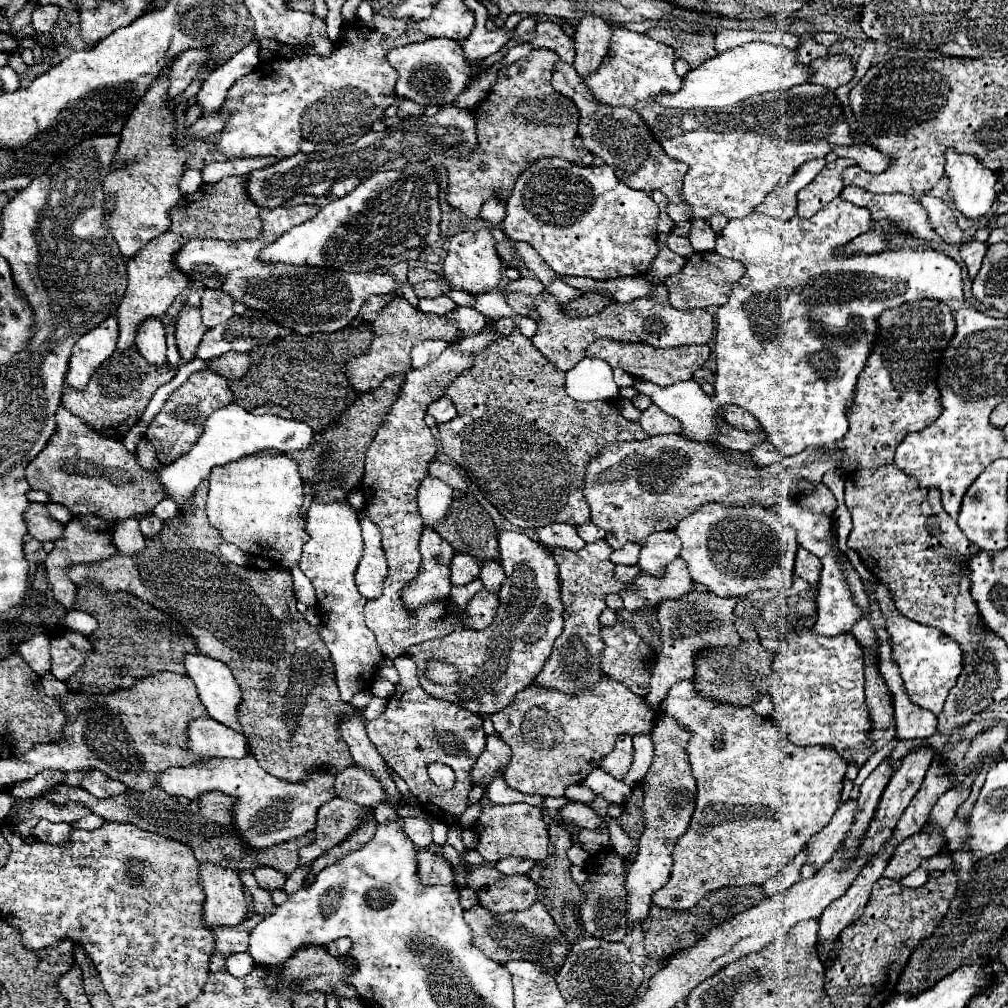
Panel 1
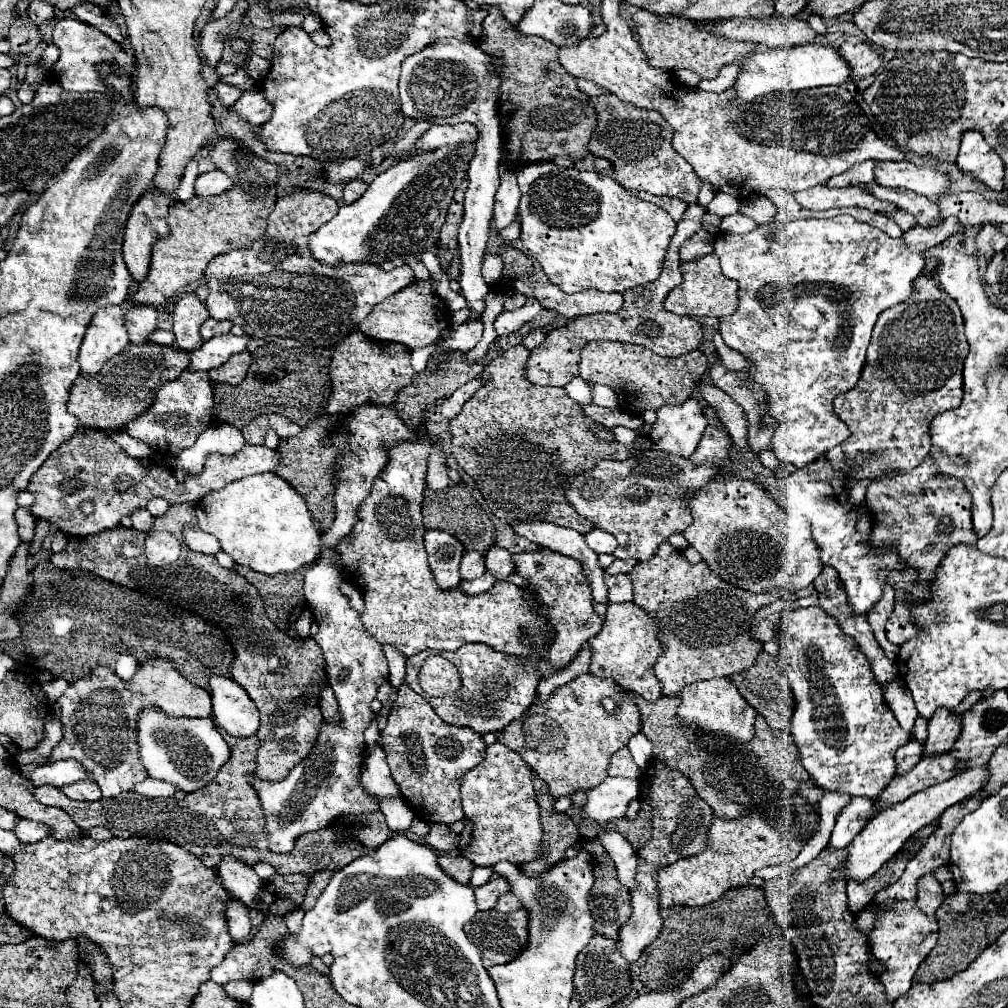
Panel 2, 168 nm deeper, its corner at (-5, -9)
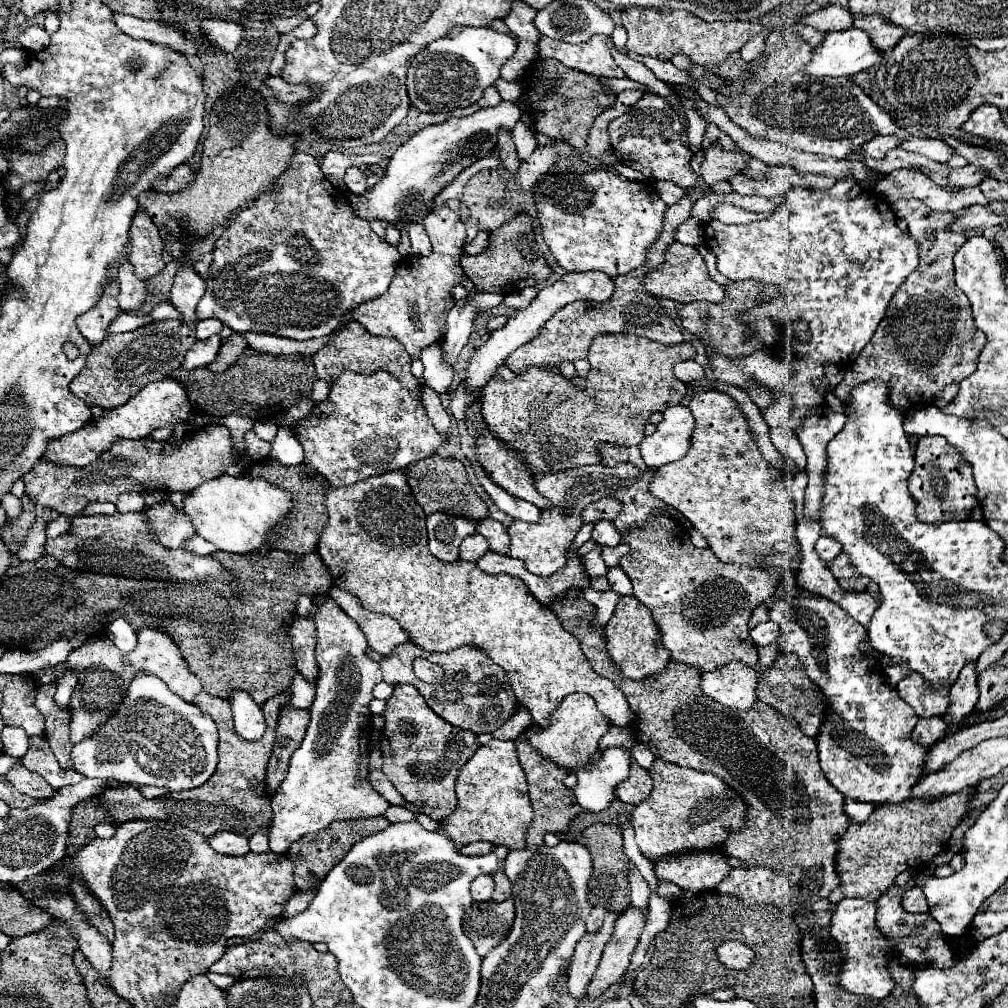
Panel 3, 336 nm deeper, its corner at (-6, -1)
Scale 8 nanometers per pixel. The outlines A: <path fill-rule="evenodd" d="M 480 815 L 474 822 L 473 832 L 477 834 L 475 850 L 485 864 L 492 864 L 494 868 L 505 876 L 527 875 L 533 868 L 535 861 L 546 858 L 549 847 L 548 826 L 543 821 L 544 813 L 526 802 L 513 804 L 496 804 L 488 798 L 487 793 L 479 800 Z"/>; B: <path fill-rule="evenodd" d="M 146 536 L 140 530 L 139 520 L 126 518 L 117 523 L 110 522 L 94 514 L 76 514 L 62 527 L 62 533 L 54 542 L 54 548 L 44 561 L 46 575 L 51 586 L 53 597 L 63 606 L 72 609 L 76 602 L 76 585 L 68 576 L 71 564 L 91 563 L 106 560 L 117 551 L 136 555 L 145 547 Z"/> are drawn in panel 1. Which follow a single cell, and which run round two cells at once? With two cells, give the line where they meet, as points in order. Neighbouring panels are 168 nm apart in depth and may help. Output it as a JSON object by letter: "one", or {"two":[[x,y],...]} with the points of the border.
{"A":{"two":[[534,861],[528,857],[506,856],[493,864]]},"B":{"two":[[114,523],[112,526],[112,543],[118,550]]}}

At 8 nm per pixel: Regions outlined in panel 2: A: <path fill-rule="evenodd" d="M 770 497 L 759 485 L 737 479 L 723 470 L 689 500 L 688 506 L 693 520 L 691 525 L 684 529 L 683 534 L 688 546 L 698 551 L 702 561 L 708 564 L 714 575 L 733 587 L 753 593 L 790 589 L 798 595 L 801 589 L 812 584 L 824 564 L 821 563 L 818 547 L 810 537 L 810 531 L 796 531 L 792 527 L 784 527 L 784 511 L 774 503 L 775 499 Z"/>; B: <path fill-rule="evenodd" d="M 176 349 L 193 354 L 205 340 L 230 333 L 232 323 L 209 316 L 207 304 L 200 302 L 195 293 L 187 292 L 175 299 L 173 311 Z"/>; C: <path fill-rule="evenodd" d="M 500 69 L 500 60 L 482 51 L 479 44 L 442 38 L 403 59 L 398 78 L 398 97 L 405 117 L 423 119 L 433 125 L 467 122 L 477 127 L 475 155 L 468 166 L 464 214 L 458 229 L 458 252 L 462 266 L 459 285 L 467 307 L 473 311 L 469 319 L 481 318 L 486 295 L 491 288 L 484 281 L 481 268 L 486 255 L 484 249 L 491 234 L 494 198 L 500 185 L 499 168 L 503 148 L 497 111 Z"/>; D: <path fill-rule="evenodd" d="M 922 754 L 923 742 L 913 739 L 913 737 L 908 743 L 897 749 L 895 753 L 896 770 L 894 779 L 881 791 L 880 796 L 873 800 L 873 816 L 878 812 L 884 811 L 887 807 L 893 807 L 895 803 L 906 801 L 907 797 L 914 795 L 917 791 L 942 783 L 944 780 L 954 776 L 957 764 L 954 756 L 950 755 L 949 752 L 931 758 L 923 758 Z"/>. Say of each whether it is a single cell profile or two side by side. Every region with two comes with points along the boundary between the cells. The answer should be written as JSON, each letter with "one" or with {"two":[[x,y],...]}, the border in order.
{"A":"one","B":{"two":[[209,316],[200,326],[200,334],[205,339]]},"C":"one","D":{"two":[[923,758],[904,774],[895,776]]}}

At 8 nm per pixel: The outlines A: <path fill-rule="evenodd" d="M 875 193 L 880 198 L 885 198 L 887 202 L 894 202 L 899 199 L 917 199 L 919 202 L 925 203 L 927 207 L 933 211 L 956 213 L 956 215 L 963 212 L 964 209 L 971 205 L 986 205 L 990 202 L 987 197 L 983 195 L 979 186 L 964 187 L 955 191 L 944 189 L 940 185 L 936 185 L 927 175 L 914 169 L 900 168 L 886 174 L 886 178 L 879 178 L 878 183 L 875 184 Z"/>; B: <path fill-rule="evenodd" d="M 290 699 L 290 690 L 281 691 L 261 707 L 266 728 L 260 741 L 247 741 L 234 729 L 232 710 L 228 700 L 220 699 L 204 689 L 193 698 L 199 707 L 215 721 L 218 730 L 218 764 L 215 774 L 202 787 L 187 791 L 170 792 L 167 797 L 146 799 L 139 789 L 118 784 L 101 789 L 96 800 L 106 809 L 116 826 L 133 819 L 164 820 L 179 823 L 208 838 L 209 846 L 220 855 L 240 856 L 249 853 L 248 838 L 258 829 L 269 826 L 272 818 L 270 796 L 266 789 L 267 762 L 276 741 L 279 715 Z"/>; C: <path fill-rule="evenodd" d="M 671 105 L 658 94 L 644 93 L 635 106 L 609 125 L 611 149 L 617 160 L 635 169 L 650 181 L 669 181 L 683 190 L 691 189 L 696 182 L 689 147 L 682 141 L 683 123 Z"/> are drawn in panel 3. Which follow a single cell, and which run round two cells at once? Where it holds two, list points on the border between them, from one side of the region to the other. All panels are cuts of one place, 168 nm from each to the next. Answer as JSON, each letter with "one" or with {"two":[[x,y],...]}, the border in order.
{"A":"one","B":{"two":[[207,837],[219,830],[227,830],[243,834],[247,838]]},"C":"one"}

